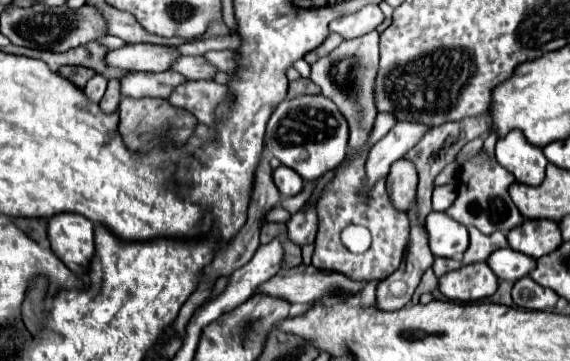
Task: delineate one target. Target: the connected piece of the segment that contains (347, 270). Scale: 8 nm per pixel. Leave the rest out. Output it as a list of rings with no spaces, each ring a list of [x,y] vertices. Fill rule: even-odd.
[[[357,158],[357,162],[349,162],[349,166],[341,164],[337,168],[337,174],[333,176],[333,182],[325,186],[321,192],[321,198],[317,202],[319,212],[319,232],[315,240],[315,254],[313,254],[313,266],[319,270],[339,272],[347,278],[353,278],[357,282],[369,282],[369,280],[383,280],[389,274],[393,274],[401,258],[405,254],[407,242],[409,242],[409,218],[405,212],[397,210],[385,190],[385,180],[377,182],[369,194],[361,194],[361,186],[365,184],[365,158]],[[349,224],[361,224],[369,228],[373,236],[373,244],[365,254],[351,254],[341,244],[341,230]]]

